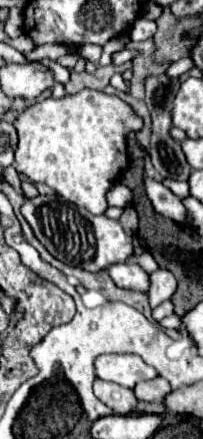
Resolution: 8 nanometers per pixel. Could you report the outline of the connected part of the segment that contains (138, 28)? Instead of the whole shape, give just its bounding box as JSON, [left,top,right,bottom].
[130,19,156,41]

